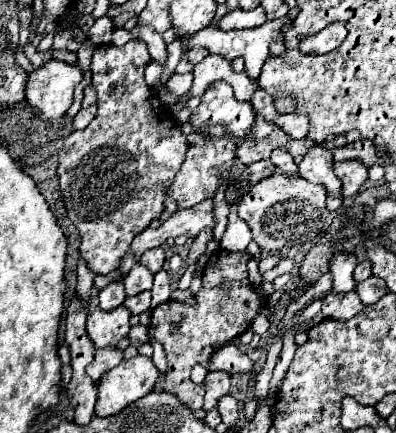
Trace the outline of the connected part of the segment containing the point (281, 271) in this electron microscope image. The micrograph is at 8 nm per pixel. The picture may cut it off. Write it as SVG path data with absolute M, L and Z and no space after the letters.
M289 258L282 259L275 267L266 271L262 275L262 281L272 282L275 278L284 275L286 273L289 273L293 268L293 266L294 266L293 260Z

